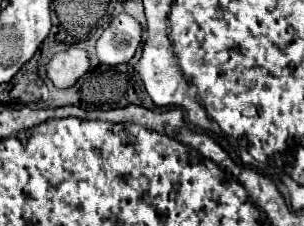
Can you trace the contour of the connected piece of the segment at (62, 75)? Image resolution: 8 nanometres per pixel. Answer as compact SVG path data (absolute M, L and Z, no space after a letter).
M71 46L63 52L57 52L47 62L45 68L47 68L47 78L57 88L71 88L91 68L91 58L87 50Z

